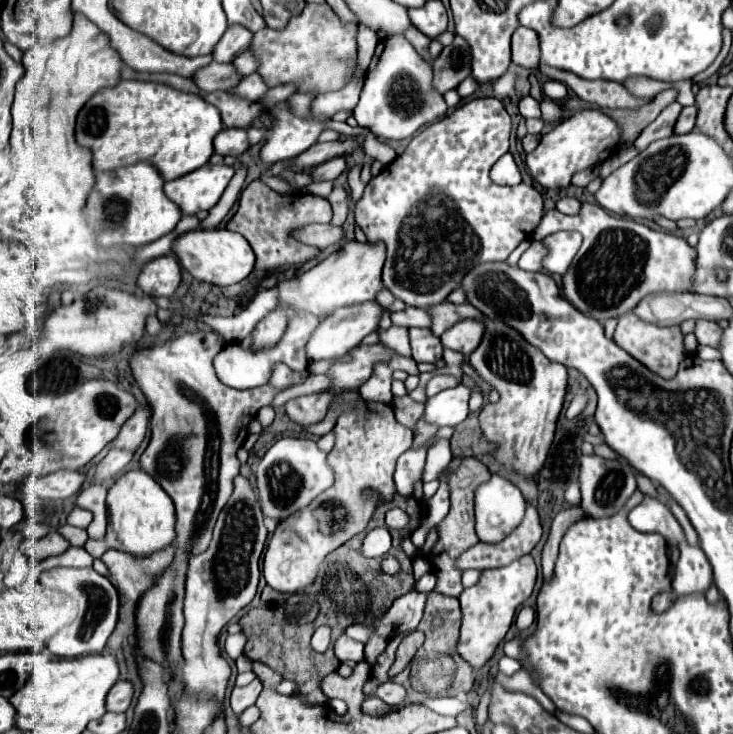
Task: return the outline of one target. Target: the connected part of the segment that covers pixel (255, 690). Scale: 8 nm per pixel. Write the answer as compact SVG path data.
M255 679L253 683L249 683L247 687L235 687L231 693L231 707L235 715L241 715L247 707L251 707L255 703L255 699L259 697L263 689L263 683L259 679Z

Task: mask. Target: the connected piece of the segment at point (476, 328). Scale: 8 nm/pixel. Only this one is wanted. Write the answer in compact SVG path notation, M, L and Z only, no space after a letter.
M473 319L459 321L457 325L453 325L451 329L447 329L441 335L443 347L459 351L465 357L469 357L479 347L481 339L483 339L483 323L481 321L473 321Z

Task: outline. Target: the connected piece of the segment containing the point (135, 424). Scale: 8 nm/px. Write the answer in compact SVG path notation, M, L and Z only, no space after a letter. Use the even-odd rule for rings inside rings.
M139 405L139 409L131 415L131 419L121 427L121 433L113 441L113 447L135 451L141 445L141 441L145 439L149 419L151 419L151 407L149 405Z

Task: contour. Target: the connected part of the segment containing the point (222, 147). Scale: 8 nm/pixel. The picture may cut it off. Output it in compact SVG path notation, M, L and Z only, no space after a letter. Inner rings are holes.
M221 129L221 133L217 133L213 145L215 145L215 153L237 157L249 147L247 131L245 129Z

